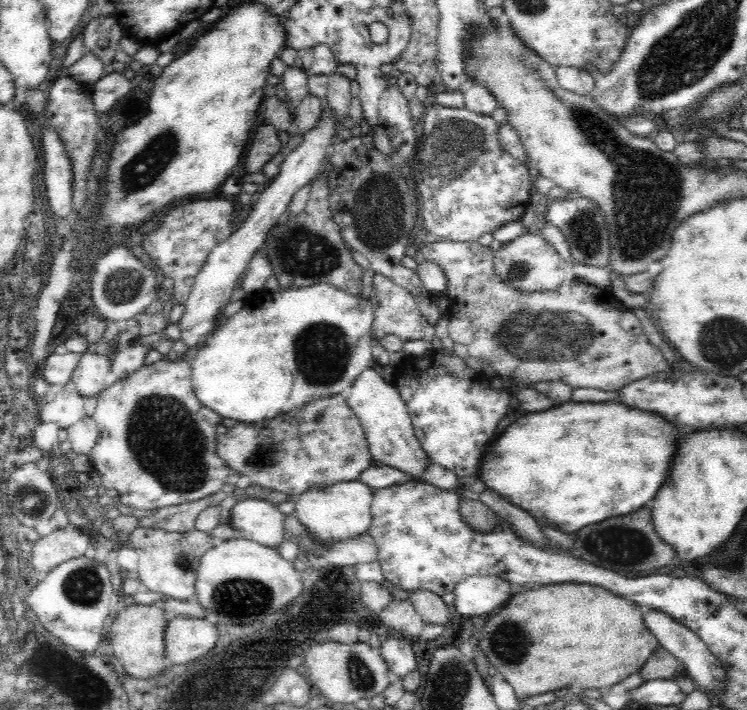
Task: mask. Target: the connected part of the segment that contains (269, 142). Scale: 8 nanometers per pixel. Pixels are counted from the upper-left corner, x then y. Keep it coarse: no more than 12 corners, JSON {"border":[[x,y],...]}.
{"border":[[260,125],[245,155],[248,175],[281,151],[278,131]]}

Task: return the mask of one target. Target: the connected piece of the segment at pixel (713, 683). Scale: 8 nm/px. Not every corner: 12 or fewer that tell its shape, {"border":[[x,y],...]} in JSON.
{"border":[[661,610],[642,612],[660,645],[705,691],[724,669],[700,637]]}

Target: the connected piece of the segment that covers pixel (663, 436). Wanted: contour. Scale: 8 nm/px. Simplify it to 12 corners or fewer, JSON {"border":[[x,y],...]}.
{"border":[[614,402],[512,422],[478,480],[560,532],[624,516],[677,426]]}

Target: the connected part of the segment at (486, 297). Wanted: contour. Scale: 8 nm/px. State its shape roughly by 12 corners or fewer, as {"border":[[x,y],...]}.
{"border":[[440,239],[448,336],[499,376],[610,392],[673,367],[612,292],[520,292]]}

